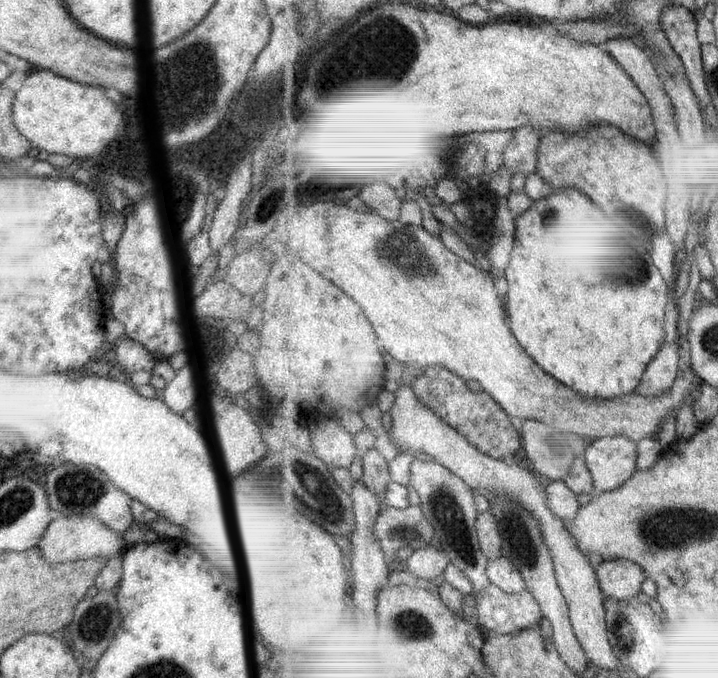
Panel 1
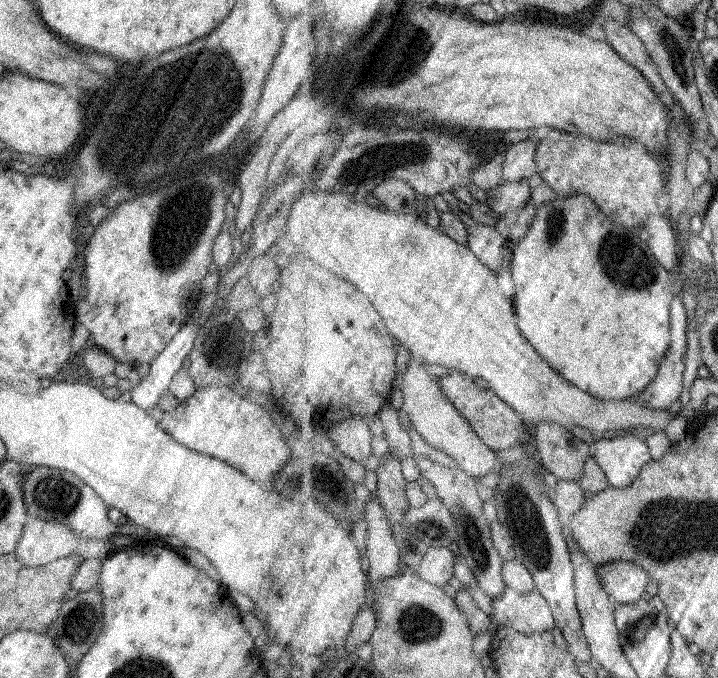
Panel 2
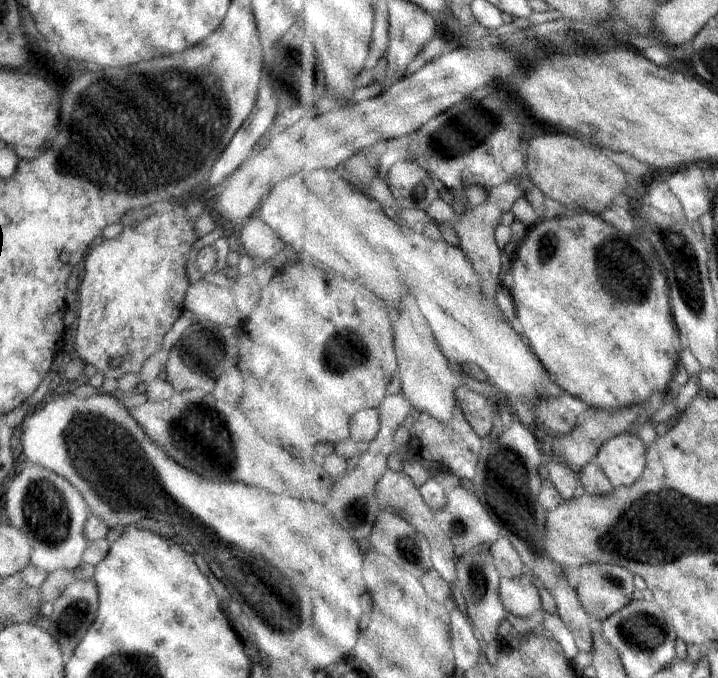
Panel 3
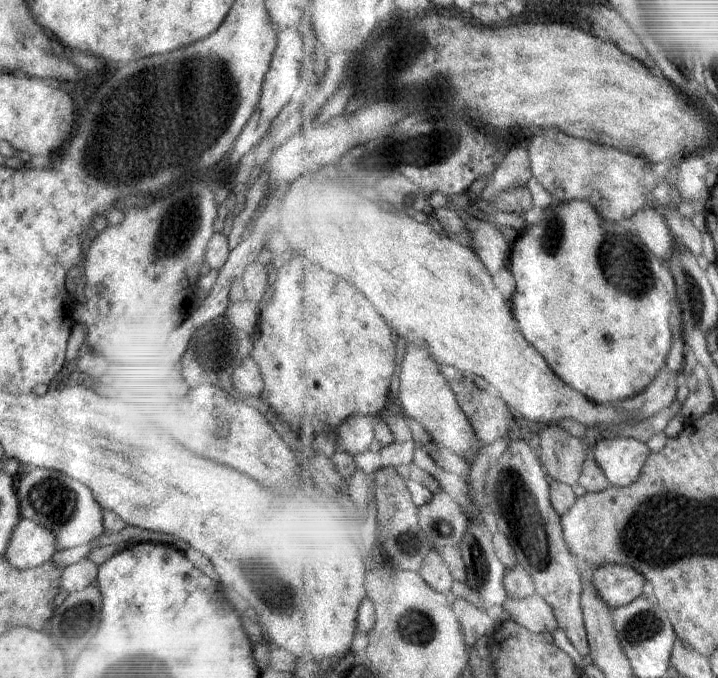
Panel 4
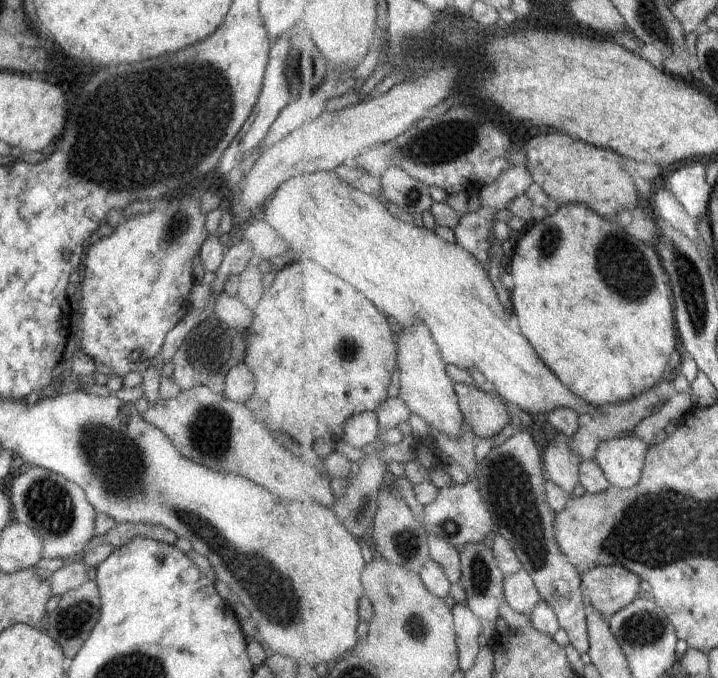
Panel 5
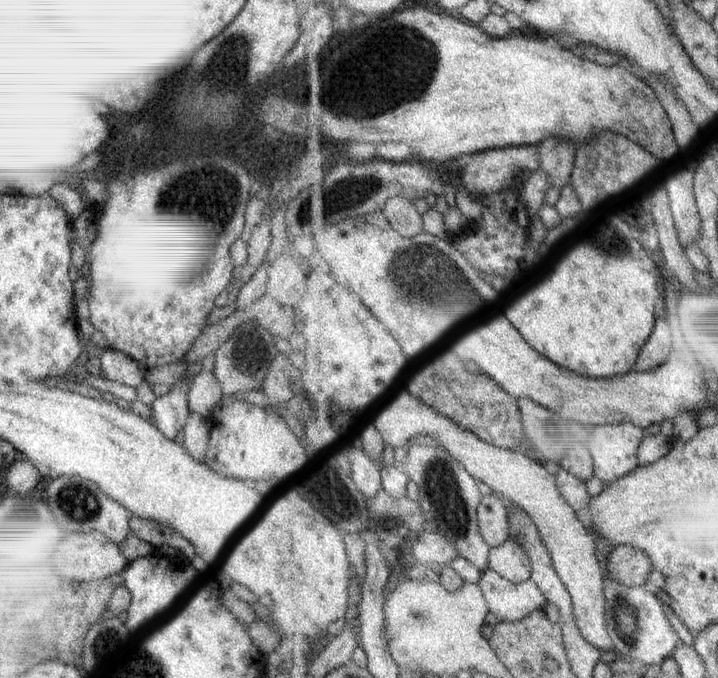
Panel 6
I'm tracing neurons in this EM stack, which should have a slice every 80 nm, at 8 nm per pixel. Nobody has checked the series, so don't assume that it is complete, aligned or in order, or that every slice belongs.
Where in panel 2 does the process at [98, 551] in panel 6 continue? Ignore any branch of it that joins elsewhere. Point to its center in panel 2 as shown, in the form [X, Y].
[41, 542]

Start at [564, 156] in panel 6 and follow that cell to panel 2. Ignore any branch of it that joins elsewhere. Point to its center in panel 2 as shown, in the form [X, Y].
[522, 159]

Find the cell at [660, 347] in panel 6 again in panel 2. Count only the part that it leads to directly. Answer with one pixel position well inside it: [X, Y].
[665, 390]

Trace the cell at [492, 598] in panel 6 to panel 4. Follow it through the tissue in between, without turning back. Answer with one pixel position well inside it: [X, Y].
[536, 614]

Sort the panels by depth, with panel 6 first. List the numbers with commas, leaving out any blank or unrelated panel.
6, 1, 2, 4, 5, 3

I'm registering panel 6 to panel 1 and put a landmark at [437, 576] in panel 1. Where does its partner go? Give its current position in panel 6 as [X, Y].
[441, 565]

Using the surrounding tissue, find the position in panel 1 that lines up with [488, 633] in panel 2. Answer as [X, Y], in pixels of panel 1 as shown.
[476, 634]

